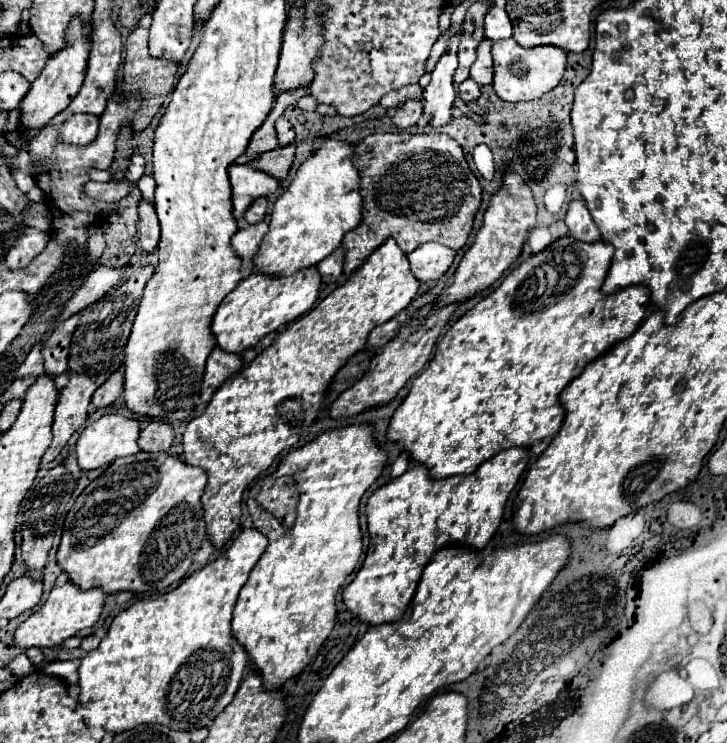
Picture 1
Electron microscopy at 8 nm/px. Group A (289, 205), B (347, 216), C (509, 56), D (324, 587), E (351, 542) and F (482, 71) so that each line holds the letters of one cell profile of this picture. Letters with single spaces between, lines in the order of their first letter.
A B
C
D E
F

